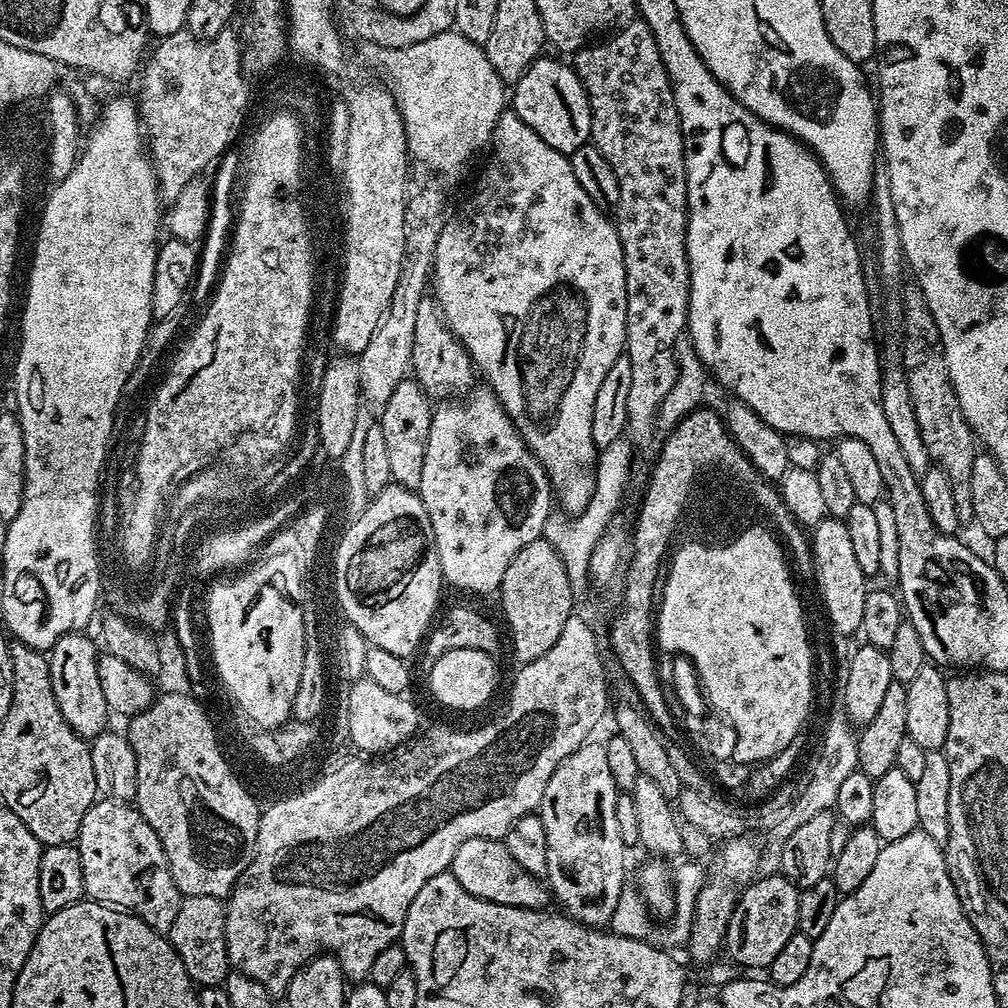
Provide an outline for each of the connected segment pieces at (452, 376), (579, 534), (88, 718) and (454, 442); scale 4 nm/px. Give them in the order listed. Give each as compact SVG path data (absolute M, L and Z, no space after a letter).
M432 298L418 302L418 315L414 321L414 350L410 365L411 375L432 398L448 398L463 386L464 380L474 376L474 365L462 342L448 328L439 307Z
M621 438L610 442L610 446L602 449L598 456L598 467L596 469L596 485L592 491L592 501L584 507L568 524L573 536L564 540L564 548L559 549L560 557L564 560L566 574L570 578L570 590L573 597L580 598L580 595L590 588L588 579L588 567L590 566L591 555L596 551L598 542L602 538L608 525L611 524L613 516L621 511L620 503L624 500L624 491L628 488L628 475L632 472L632 448L633 445L627 439Z
M83 631L67 632L63 638L50 649L48 665L50 666L50 682L54 686L54 698L58 702L58 710L62 710L62 718L84 740L89 742L109 727L110 713L106 706L106 697L102 695L102 682L98 678L98 644Z
M487 386L476 388L465 400L460 398L448 398L435 405L432 421L430 422L430 438L426 442L426 462L422 462L422 482L418 489L420 501L426 506L426 514L432 523L434 538L436 539L436 549L440 559L440 574L445 581L448 580L456 588L461 588L464 592L492 592L499 589L502 578L506 574L506 566L530 542L541 539L545 535L544 523L548 520L548 515L554 508L554 493L552 491L552 481L548 479L548 471L542 466L542 462L536 455L528 449L526 442L518 434L518 430L512 425L512 419L506 414L506 410L501 406L500 400Z

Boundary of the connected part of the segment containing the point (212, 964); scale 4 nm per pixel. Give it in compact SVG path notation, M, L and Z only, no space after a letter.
M186 896L166 933L172 948L182 958L186 974L196 986L220 986L228 977L230 965L226 950L225 901L219 896Z

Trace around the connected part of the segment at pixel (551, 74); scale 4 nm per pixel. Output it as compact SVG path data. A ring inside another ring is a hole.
M547 54L541 55L526 70L526 74L522 74L522 78L516 81L514 91L516 93L513 96L511 93L510 96L511 111L515 112L518 118L522 118L522 122L526 122L526 126L530 126L530 130L534 130L534 134L538 134L542 142L546 142L546 146L571 154L578 150L578 146L589 143L592 135L592 107L588 101L588 92L571 63L563 64L560 60L551 60Z

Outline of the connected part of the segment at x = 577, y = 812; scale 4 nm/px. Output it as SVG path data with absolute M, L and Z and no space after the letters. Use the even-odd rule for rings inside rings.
M589 742L574 750L570 758L560 763L550 782L546 782L546 794L538 809L542 826L546 826L546 866L548 867L546 883L551 895L555 903L557 900L564 907L561 908L563 915L588 928L604 930L611 925L614 914L618 910L618 898L626 887L626 880L624 880L626 845L622 842L622 834L618 834L618 814L614 814L617 795L614 774L610 774L607 747L603 743Z

